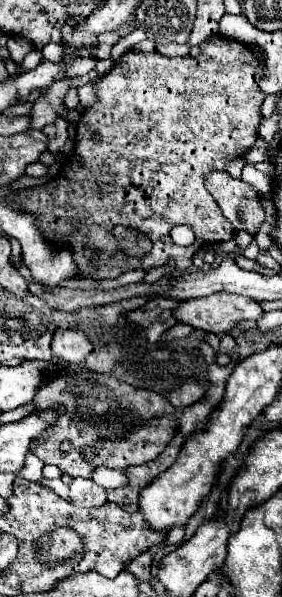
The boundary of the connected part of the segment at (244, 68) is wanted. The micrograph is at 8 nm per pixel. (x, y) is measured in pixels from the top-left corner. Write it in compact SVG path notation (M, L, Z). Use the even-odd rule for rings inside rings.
M214 35L208 37L204 41L204 45L200 45L200 55L198 57L166 57L160 55L156 51L152 53L142 53L142 51L128 51L124 53L114 67L96 81L98 85L98 103L92 105L90 109L84 111L84 115L80 117L76 129L76 151L70 157L70 161L64 164L60 175L54 177L52 181L48 181L46 185L34 185L28 189L18 191L18 201L20 201L20 209L38 215L38 227L44 231L44 235L58 243L58 245L70 245L74 249L74 259L78 263L78 269L82 271L84 277L92 277L92 279L116 279L118 275L130 271L130 269L144 269L150 271L152 267L160 267L164 263L168 263L168 259L176 261L176 267L180 271L188 269L192 265L192 257L196 255L196 251L200 251L204 245L208 243L222 243L234 237L234 227L230 225L230 221L226 221L226 217L222 217L222 211L218 209L218 203L214 201L214 197L210 197L210 193L206 193L204 181L206 181L206 173L212 173L214 169L224 169L226 165L238 157L244 157L256 143L258 139L258 127L260 127L260 107L262 107L262 99L264 93L258 87L258 81L262 79L262 73L266 69L266 63L256 55L256 51L240 41L230 41L228 37L222 35ZM174 225L190 225L196 233L196 241L190 247L178 247L172 243L170 239L170 229Z

